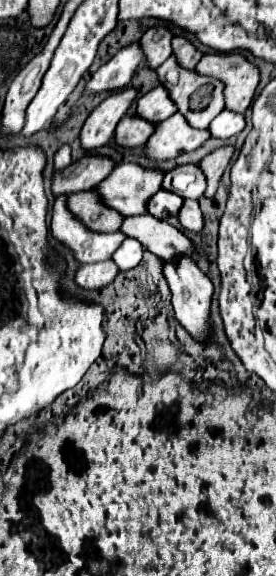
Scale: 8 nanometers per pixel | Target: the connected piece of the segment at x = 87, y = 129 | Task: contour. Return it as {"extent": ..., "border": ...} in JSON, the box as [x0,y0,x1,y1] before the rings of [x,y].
{"extent":[81,87,139,151],"border":[[[125,87],[121,91],[111,93],[93,109],[81,129],[81,145],[85,151],[93,151],[109,143],[119,119],[127,113],[137,93],[139,91],[133,87]]]}

